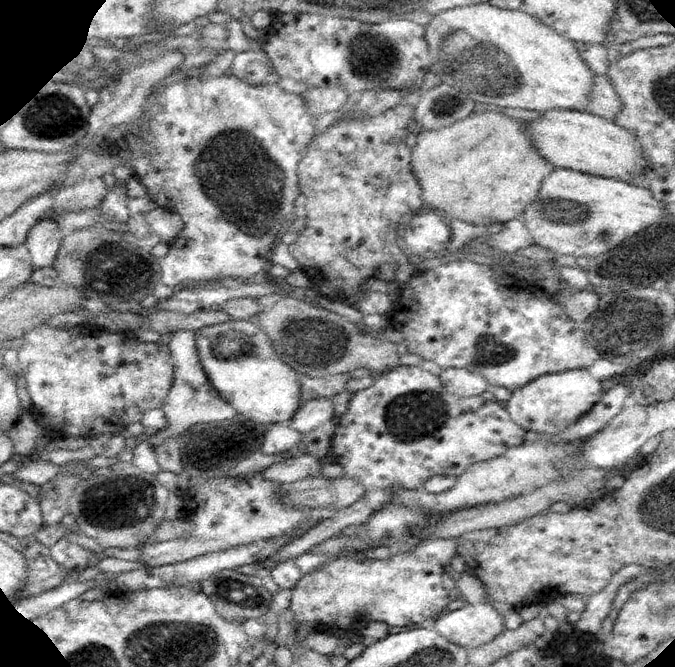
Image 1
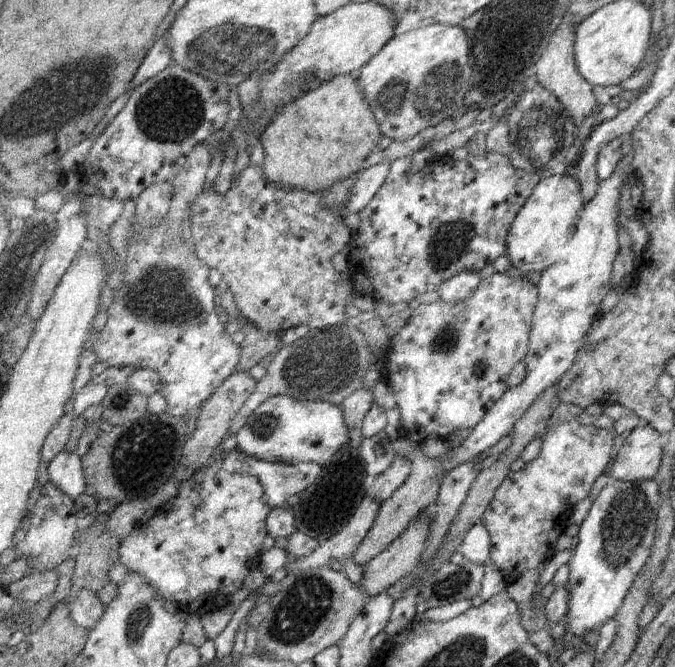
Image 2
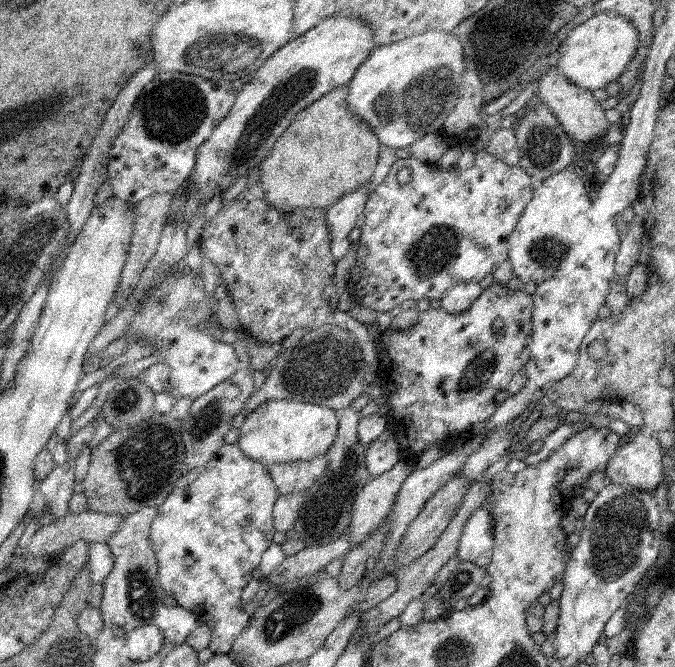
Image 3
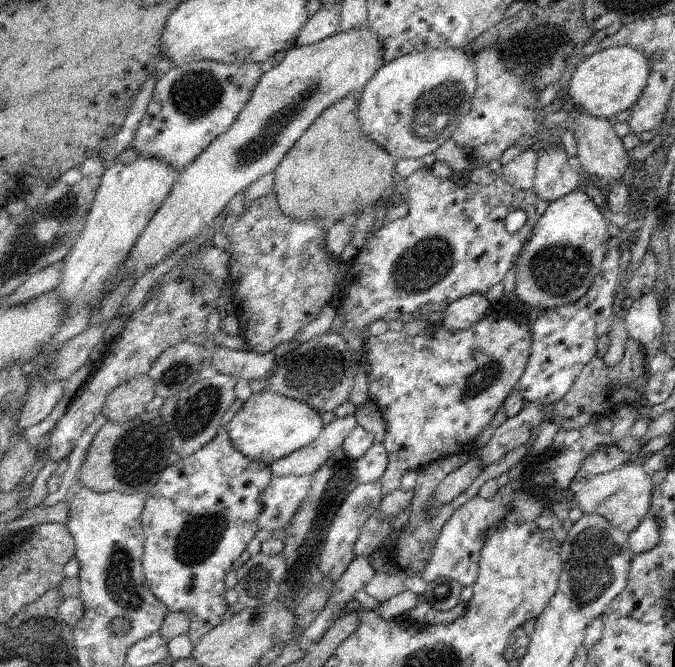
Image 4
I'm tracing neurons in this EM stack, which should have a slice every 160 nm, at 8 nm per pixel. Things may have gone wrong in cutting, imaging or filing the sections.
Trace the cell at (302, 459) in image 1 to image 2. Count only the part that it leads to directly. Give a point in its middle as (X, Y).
(387, 485)

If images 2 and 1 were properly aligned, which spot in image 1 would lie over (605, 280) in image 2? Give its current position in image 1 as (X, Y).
(563, 487)

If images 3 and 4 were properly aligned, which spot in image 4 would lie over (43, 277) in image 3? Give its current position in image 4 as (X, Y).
(49, 252)

